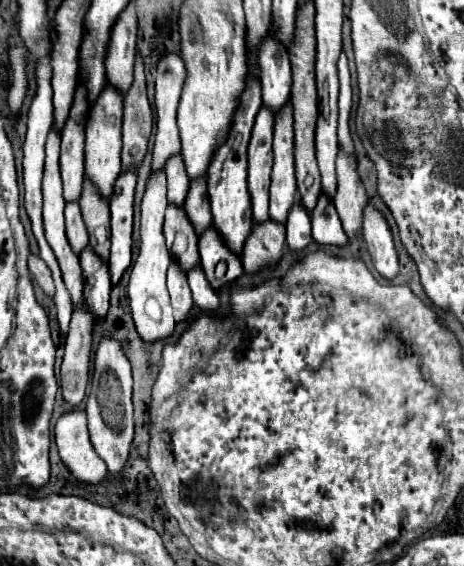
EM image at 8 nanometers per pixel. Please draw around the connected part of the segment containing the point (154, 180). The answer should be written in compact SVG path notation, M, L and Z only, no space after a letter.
M164 171L162 173L152 173L148 179L148 187L142 199L142 243L140 243L140 253L138 259L132 267L130 273L130 283L128 283L128 297L130 297L130 309L134 317L134 325L138 335L146 343L154 343L160 339L166 339L174 333L174 317L172 317L172 307L168 301L168 289L164 285L166 281L166 269L170 265L170 253L164 241L162 233L162 223L164 223L164 211L166 211L166 185L164 185Z

